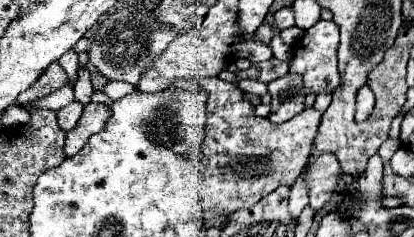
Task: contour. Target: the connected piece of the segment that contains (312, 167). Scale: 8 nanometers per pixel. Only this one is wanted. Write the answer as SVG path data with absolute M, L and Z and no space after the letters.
M332 152L318 154L318 156L314 156L314 160L308 158L300 176L308 184L310 208L320 210L330 200L330 194L334 192L340 174L342 174L340 164Z

